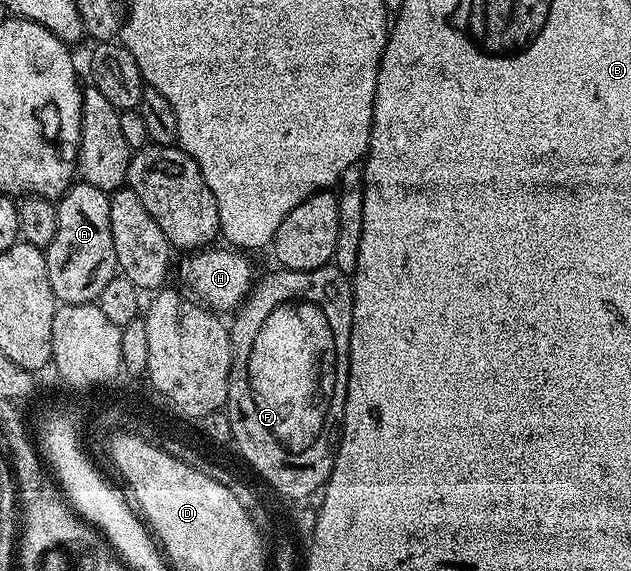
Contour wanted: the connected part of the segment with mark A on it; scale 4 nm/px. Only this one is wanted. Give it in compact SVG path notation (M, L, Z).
M76 180L60 195L56 211L58 232L54 232L54 240L46 247L44 256L50 276L50 288L57 303L95 303L102 288L106 288L106 284L110 284L110 280L118 274L114 236L110 226L109 195L83 180Z

